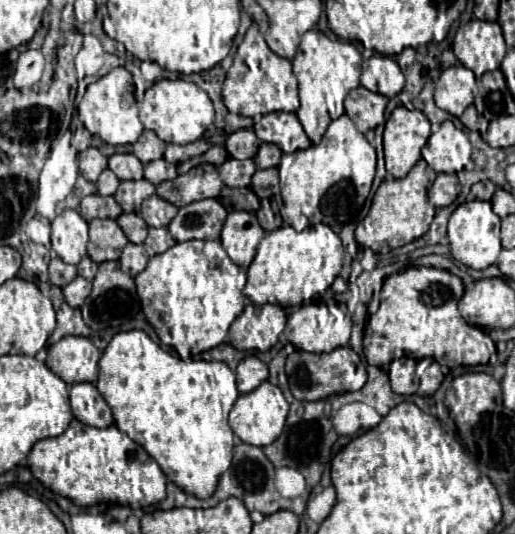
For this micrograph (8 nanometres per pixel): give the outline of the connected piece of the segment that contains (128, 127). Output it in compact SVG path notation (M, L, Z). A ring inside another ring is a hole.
M114 68L112 72L90 84L82 102L78 104L78 118L88 132L100 136L106 144L134 144L142 134L142 124L138 120L132 74L126 68Z

